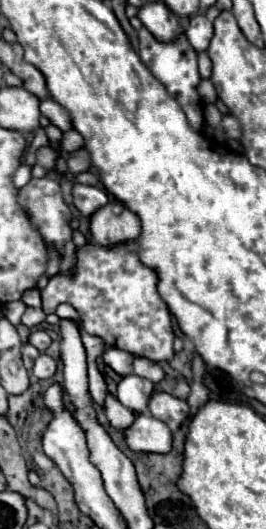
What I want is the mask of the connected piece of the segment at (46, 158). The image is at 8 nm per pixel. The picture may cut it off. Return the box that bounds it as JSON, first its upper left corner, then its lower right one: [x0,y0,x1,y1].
[36,147,56,171]

